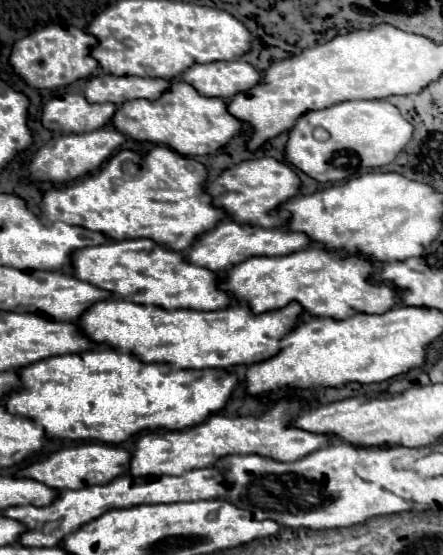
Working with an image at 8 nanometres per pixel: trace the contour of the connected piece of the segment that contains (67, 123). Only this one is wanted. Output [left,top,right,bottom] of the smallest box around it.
[42,94,116,132]

